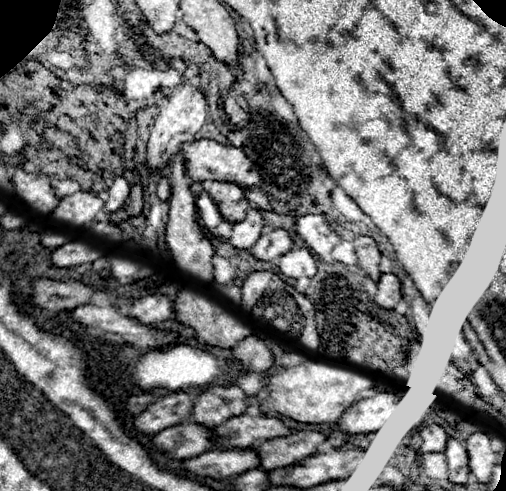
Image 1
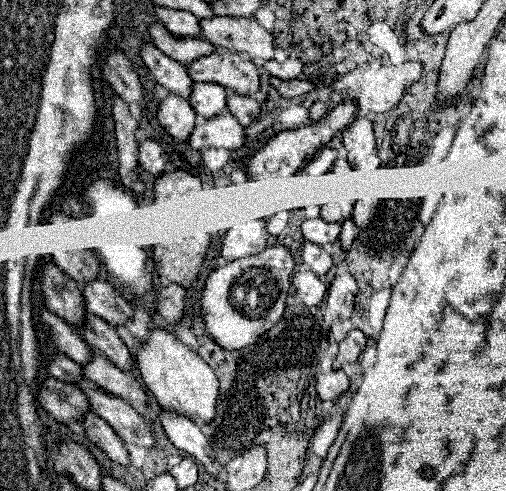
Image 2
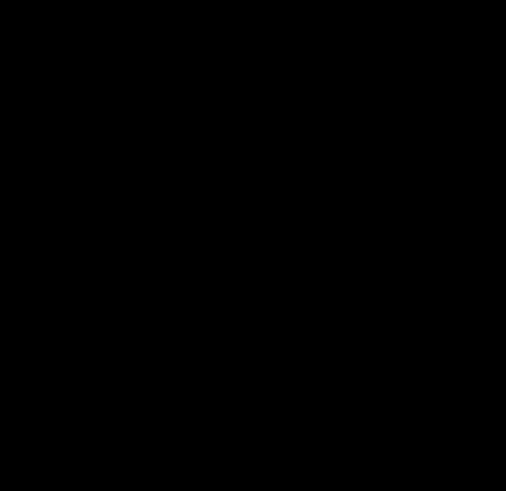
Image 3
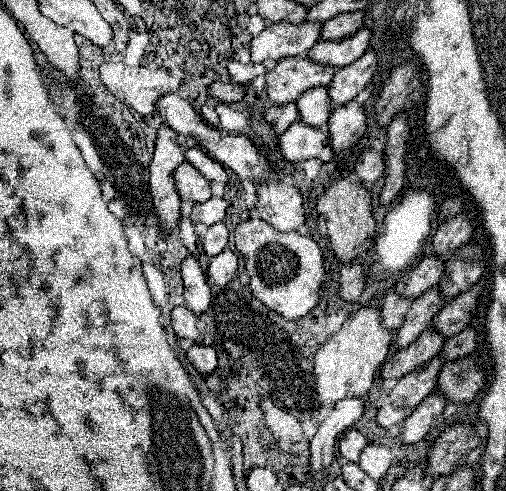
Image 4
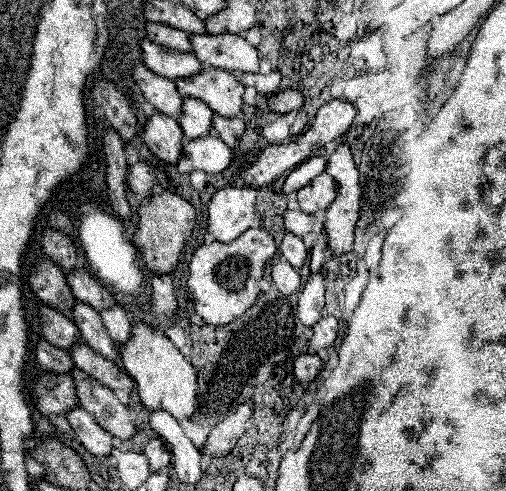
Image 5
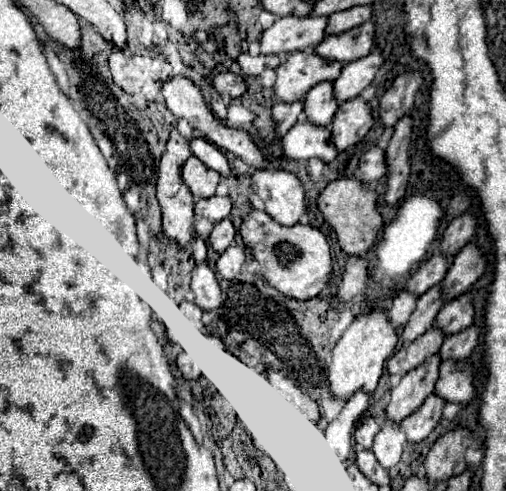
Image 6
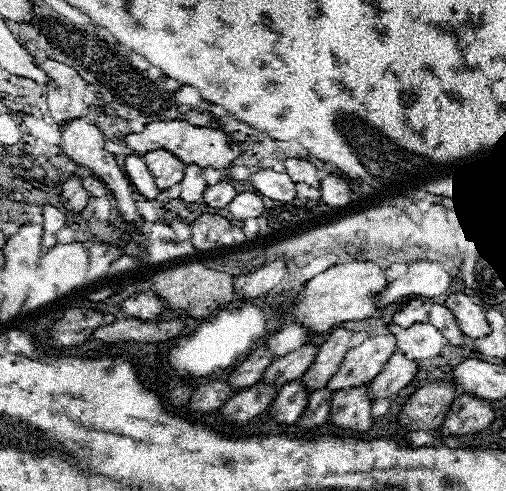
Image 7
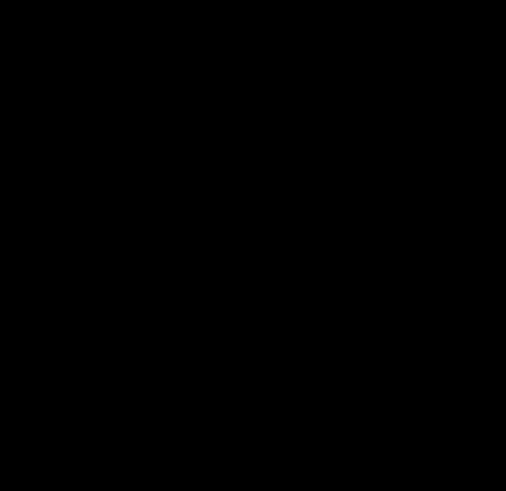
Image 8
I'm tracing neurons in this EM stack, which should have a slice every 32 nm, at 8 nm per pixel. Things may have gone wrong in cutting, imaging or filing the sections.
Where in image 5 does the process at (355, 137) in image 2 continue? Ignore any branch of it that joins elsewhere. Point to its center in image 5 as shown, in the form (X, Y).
(342, 216)

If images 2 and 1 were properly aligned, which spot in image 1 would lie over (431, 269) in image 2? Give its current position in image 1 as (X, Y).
(334, 135)

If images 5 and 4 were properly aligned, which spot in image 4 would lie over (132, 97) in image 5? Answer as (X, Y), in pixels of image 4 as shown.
(376, 88)

